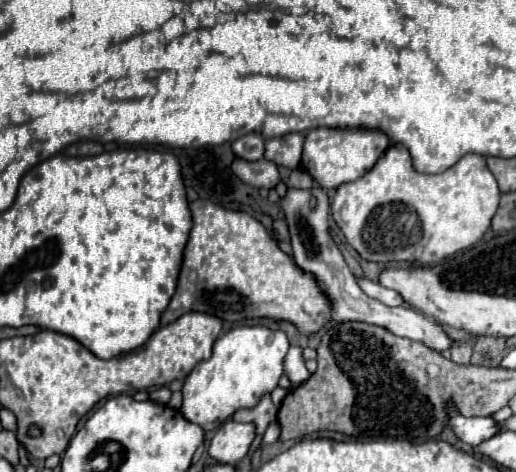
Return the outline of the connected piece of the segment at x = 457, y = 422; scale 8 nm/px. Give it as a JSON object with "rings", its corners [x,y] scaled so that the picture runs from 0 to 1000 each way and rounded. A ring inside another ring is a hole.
{"rings":[[[880,856],[868,860],[872,860],[872,907],[891,932],[907,936],[911,945],[969,915],[969,898],[957,886],[899,886],[895,877],[884,873]]]}

